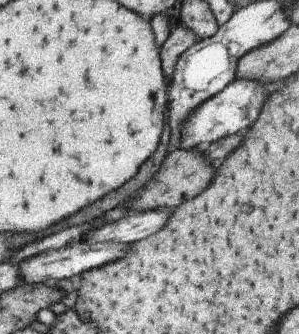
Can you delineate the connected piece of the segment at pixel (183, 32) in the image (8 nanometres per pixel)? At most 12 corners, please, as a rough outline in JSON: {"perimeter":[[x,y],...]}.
{"perimeter":[[179,23],[161,45],[168,87],[181,55],[202,39]]}

